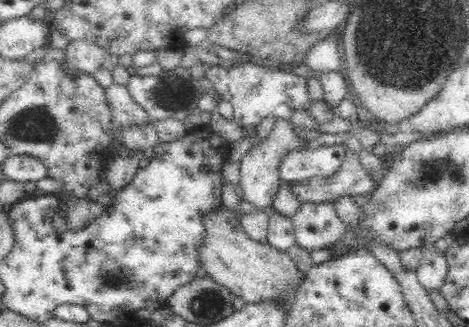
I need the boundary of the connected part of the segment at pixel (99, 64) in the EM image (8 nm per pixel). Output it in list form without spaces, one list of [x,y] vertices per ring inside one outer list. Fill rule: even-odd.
[[[87,40],[70,41],[64,51],[67,64],[87,75],[94,75],[103,68],[104,49]]]

